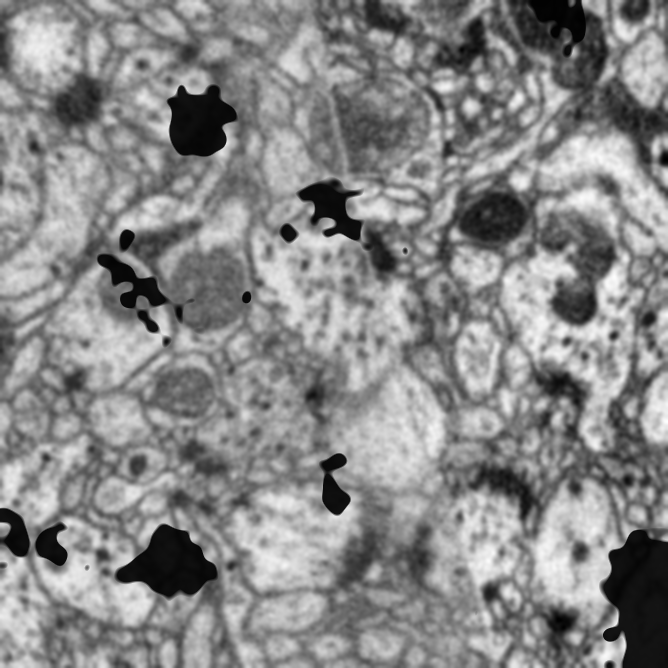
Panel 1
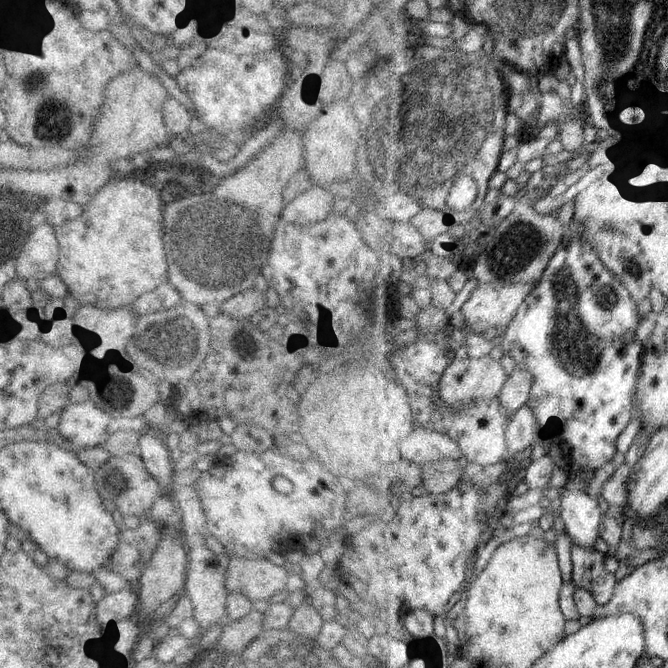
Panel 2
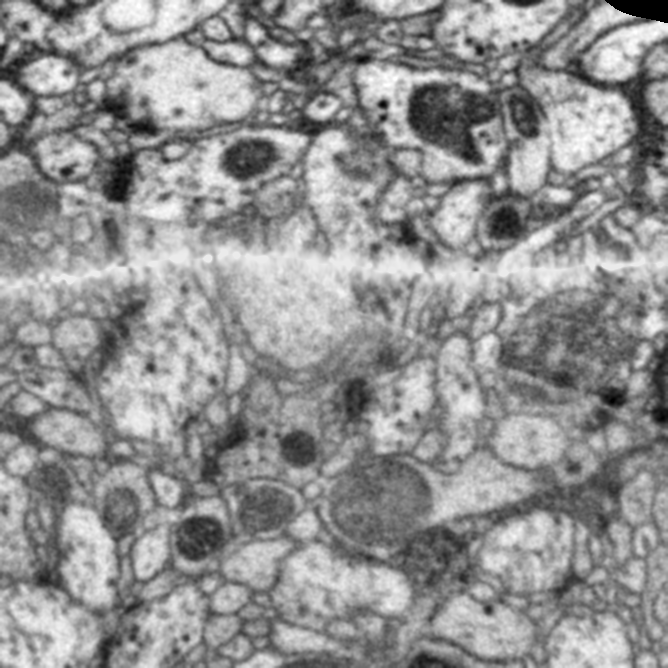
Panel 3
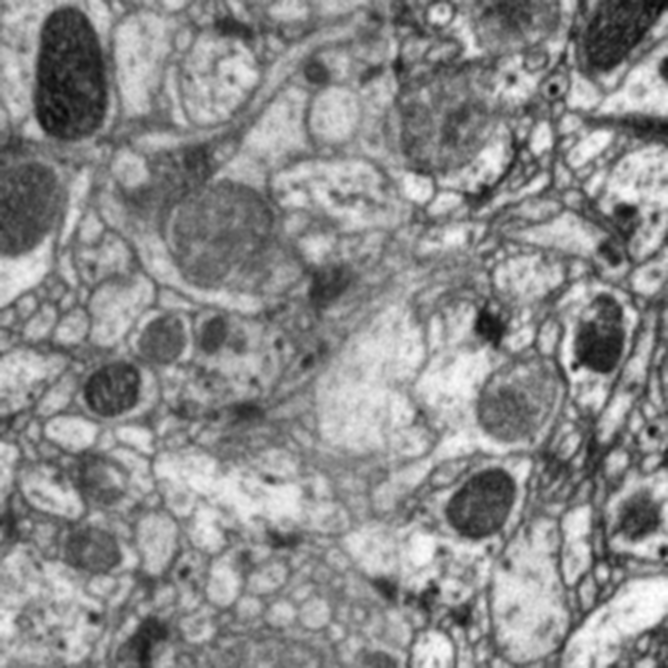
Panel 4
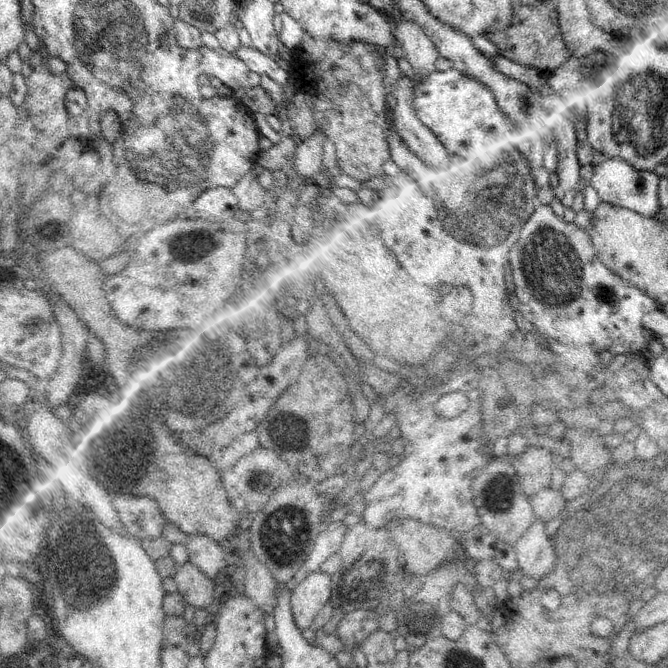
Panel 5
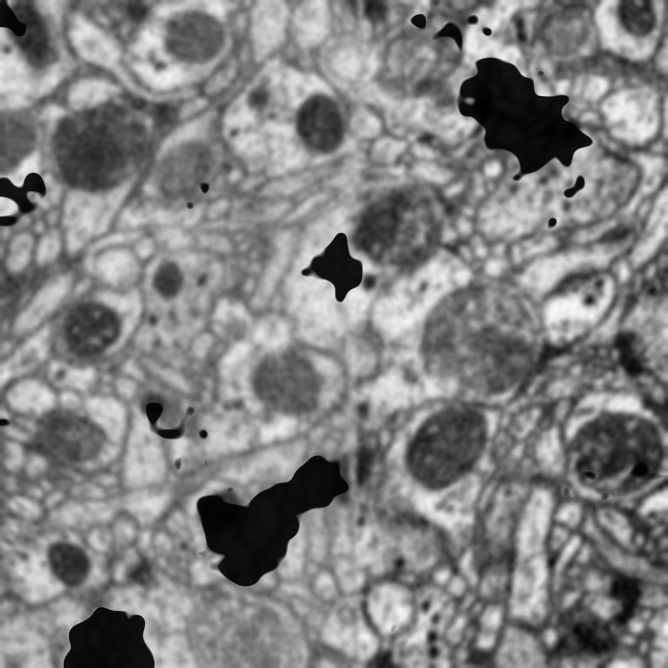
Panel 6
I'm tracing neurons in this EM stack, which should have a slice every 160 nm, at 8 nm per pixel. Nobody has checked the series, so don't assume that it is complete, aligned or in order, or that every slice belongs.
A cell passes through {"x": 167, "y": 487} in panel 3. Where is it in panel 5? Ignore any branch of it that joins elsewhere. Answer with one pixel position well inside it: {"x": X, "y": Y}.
{"x": 329, "y": 540}

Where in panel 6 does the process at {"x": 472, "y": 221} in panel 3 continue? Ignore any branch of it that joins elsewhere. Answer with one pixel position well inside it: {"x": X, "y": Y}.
{"x": 561, "y": 180}

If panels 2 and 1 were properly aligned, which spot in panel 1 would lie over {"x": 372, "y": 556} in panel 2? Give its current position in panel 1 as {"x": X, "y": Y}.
{"x": 445, "y": 547}

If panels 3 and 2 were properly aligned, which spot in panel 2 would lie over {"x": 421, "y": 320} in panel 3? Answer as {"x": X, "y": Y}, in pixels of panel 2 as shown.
{"x": 400, "y": 282}

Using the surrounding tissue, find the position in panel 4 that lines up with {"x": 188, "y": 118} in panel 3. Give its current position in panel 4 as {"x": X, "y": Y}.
{"x": 501, "y": 577}

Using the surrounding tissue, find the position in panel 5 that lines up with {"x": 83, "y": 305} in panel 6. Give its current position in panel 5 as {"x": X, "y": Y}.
{"x": 260, "y": 527}

